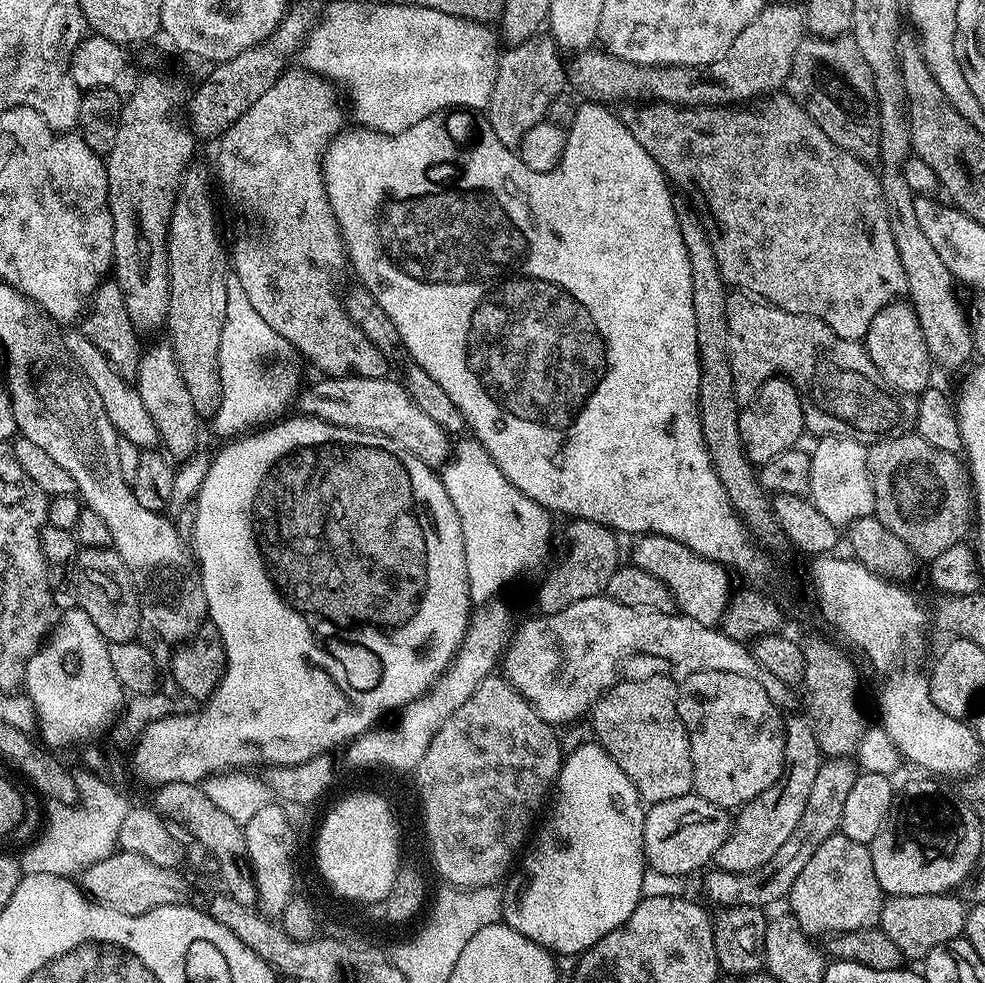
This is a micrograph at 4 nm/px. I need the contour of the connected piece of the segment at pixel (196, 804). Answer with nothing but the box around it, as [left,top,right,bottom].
[154,782,256,908]

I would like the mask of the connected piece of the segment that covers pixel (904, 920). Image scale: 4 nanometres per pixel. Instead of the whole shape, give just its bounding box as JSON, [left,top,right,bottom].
[878,892,968,962]

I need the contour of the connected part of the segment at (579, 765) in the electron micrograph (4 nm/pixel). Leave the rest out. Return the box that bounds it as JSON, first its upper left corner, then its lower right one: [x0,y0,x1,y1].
[502,742,646,954]

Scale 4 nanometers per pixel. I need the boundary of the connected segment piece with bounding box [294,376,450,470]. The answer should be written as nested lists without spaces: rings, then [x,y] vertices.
[[[361,376],[320,378],[313,388],[306,389],[304,393],[301,391],[295,397],[294,404],[301,408],[299,411],[305,417],[359,432],[377,432],[410,450],[410,454],[414,454],[429,468],[439,469],[450,455],[449,433],[416,405],[411,392],[399,379],[392,379]]]

